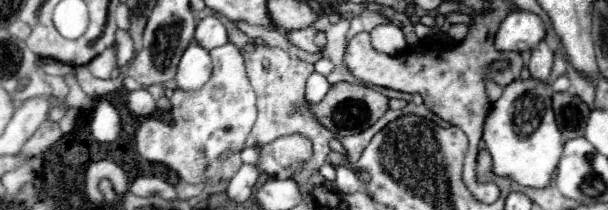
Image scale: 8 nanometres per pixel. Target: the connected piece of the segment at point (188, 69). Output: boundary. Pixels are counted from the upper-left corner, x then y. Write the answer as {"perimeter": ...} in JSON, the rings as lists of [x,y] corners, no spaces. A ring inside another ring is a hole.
{"perimeter":[[[192,42],[184,52],[178,72],[176,72],[176,90],[180,92],[198,92],[212,74],[212,60],[210,52]]]}

